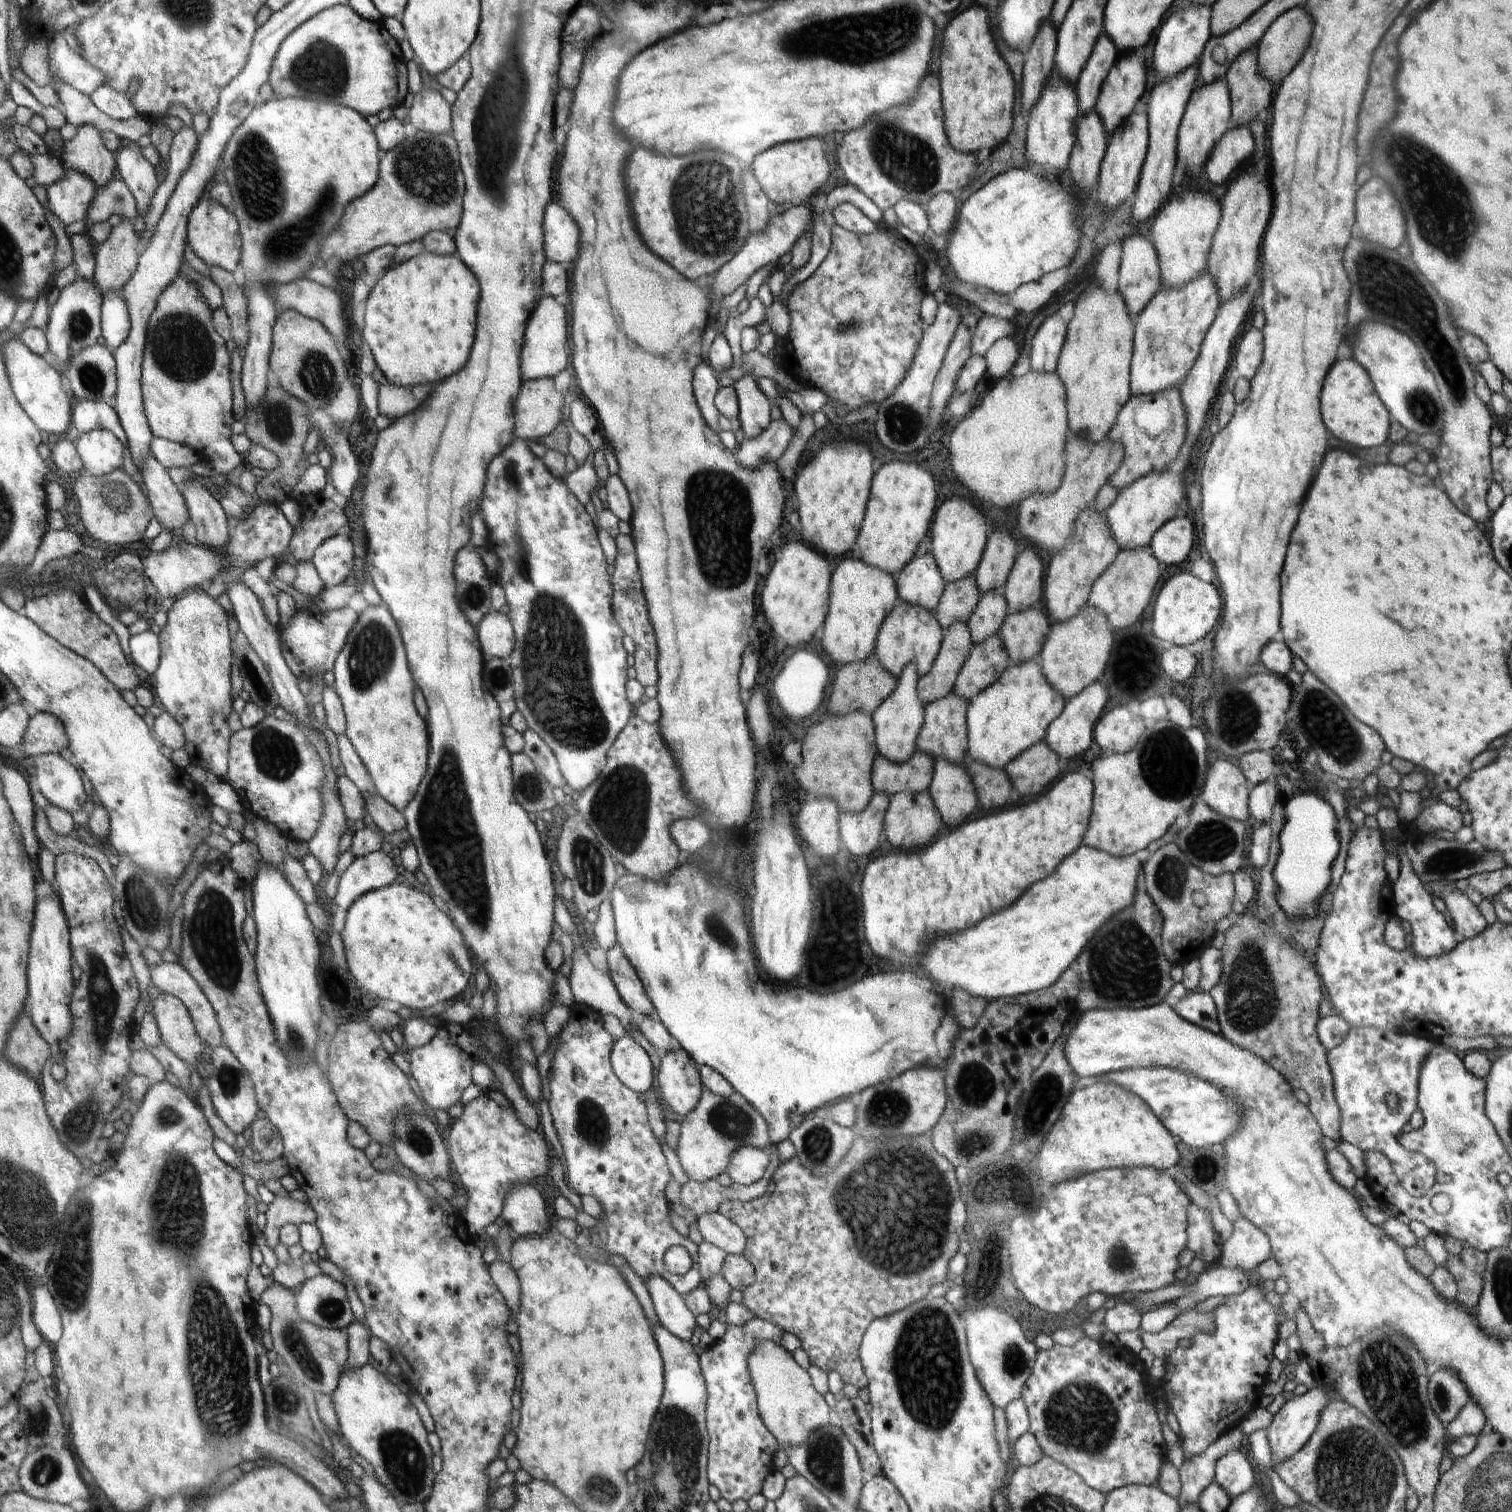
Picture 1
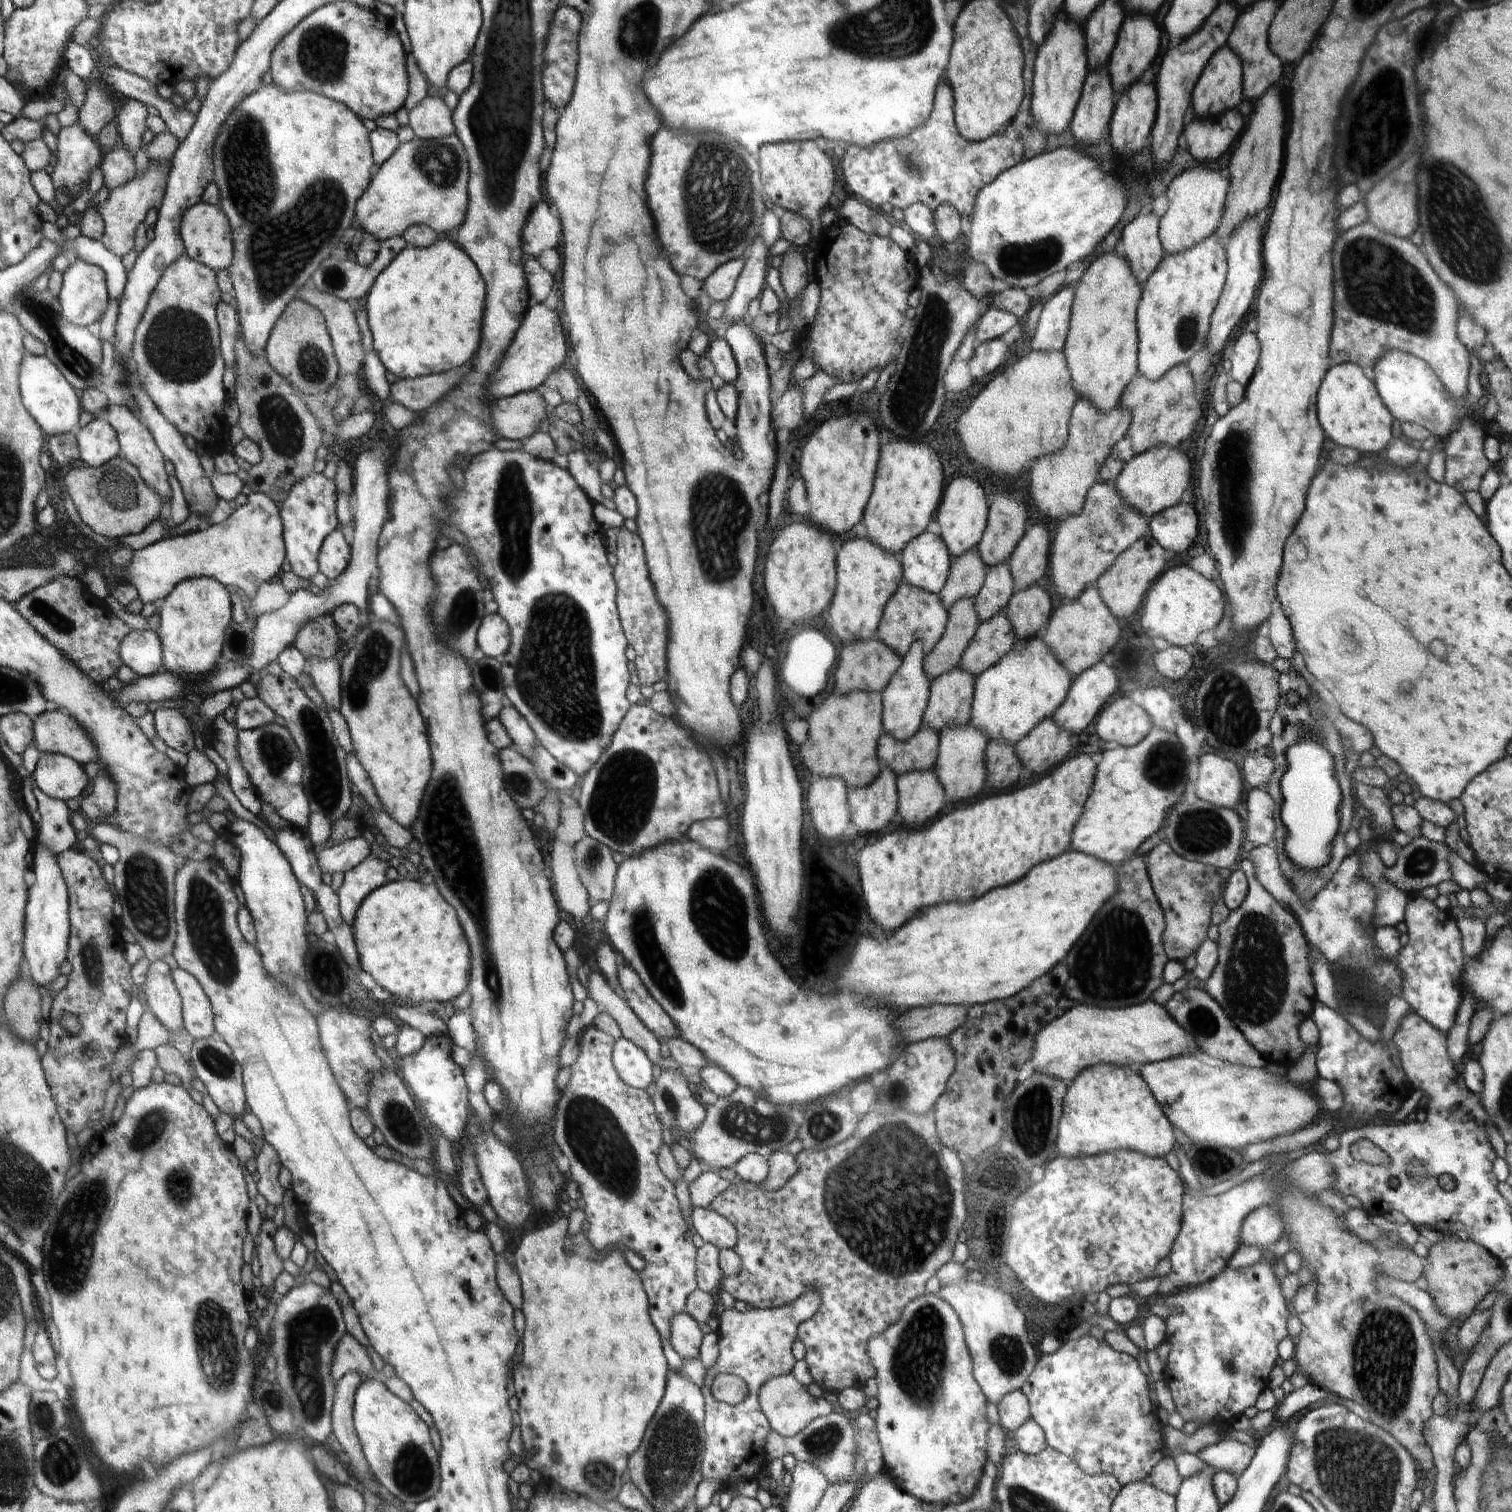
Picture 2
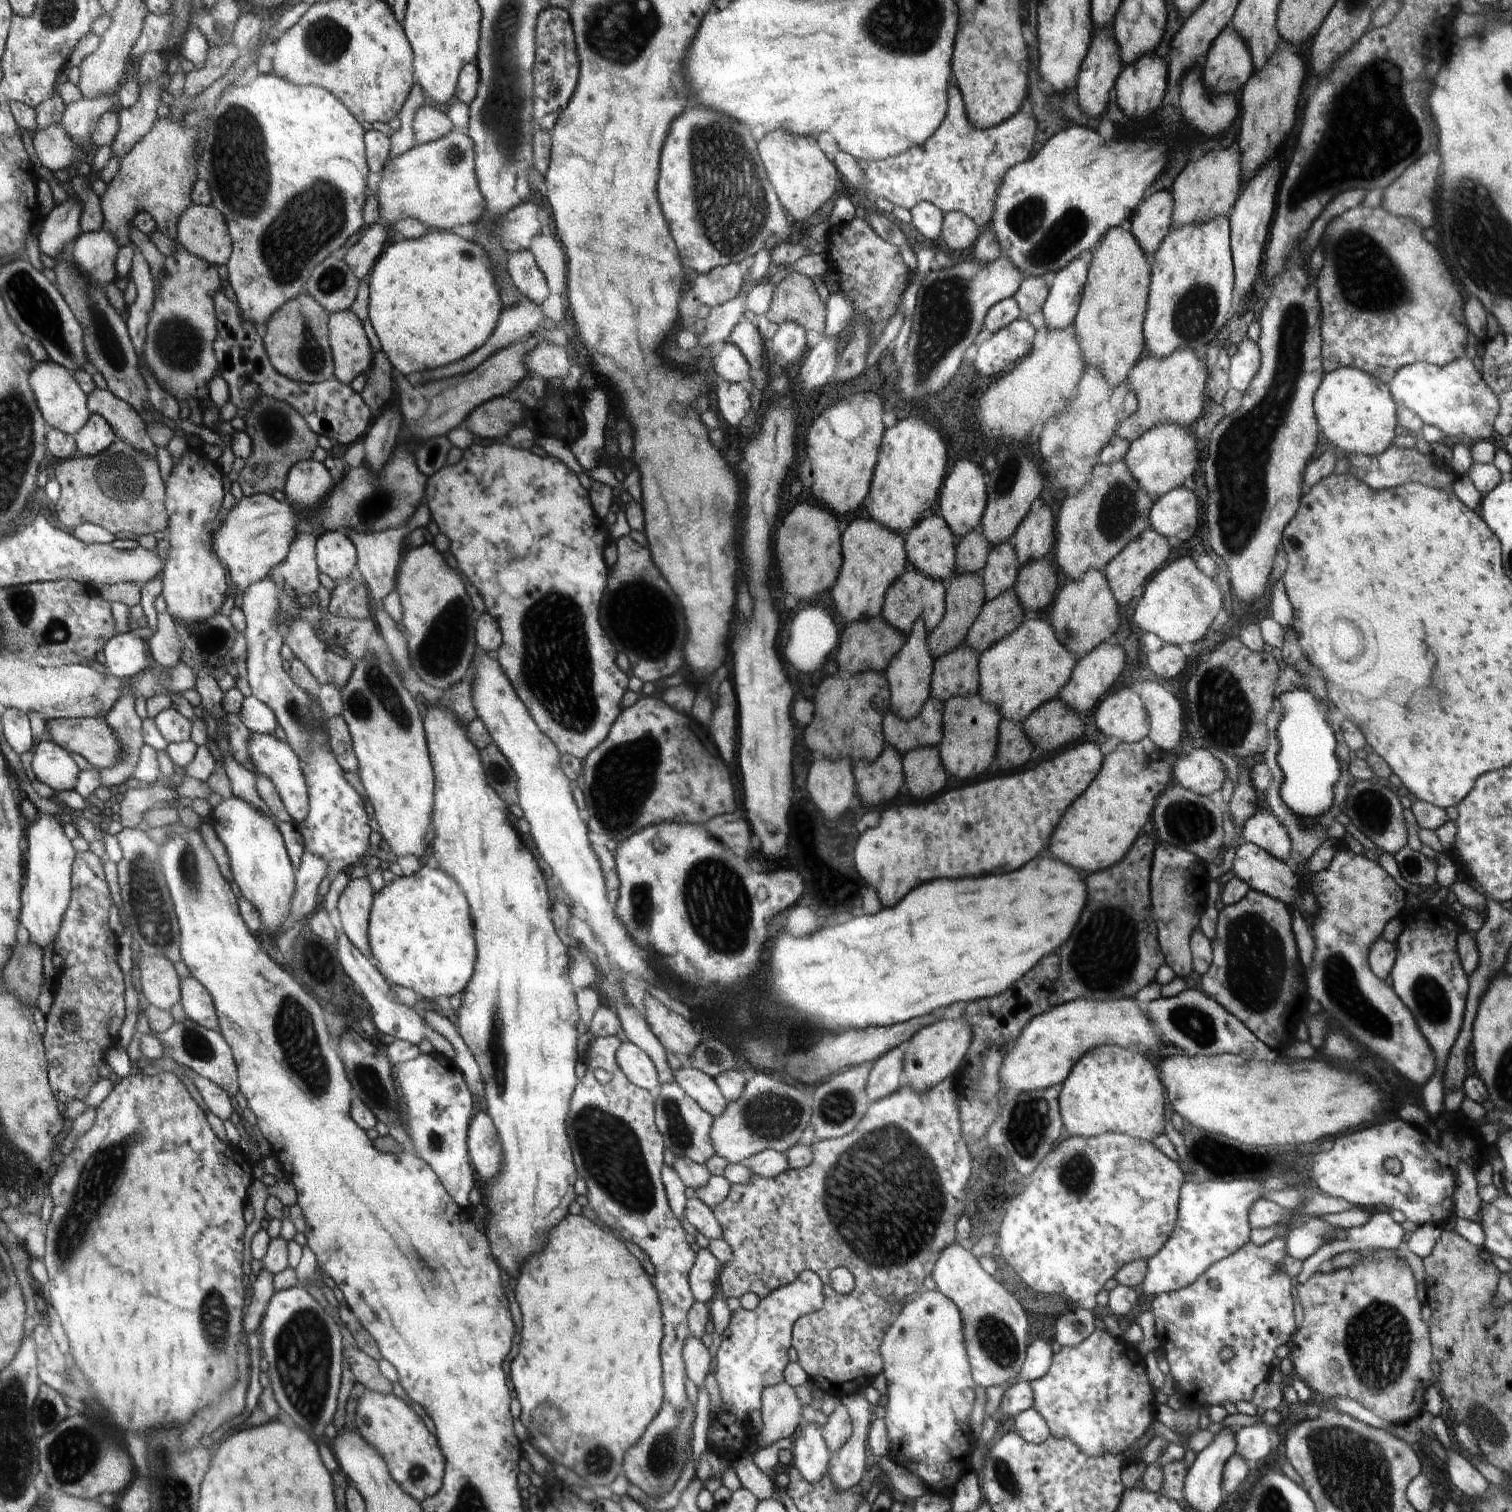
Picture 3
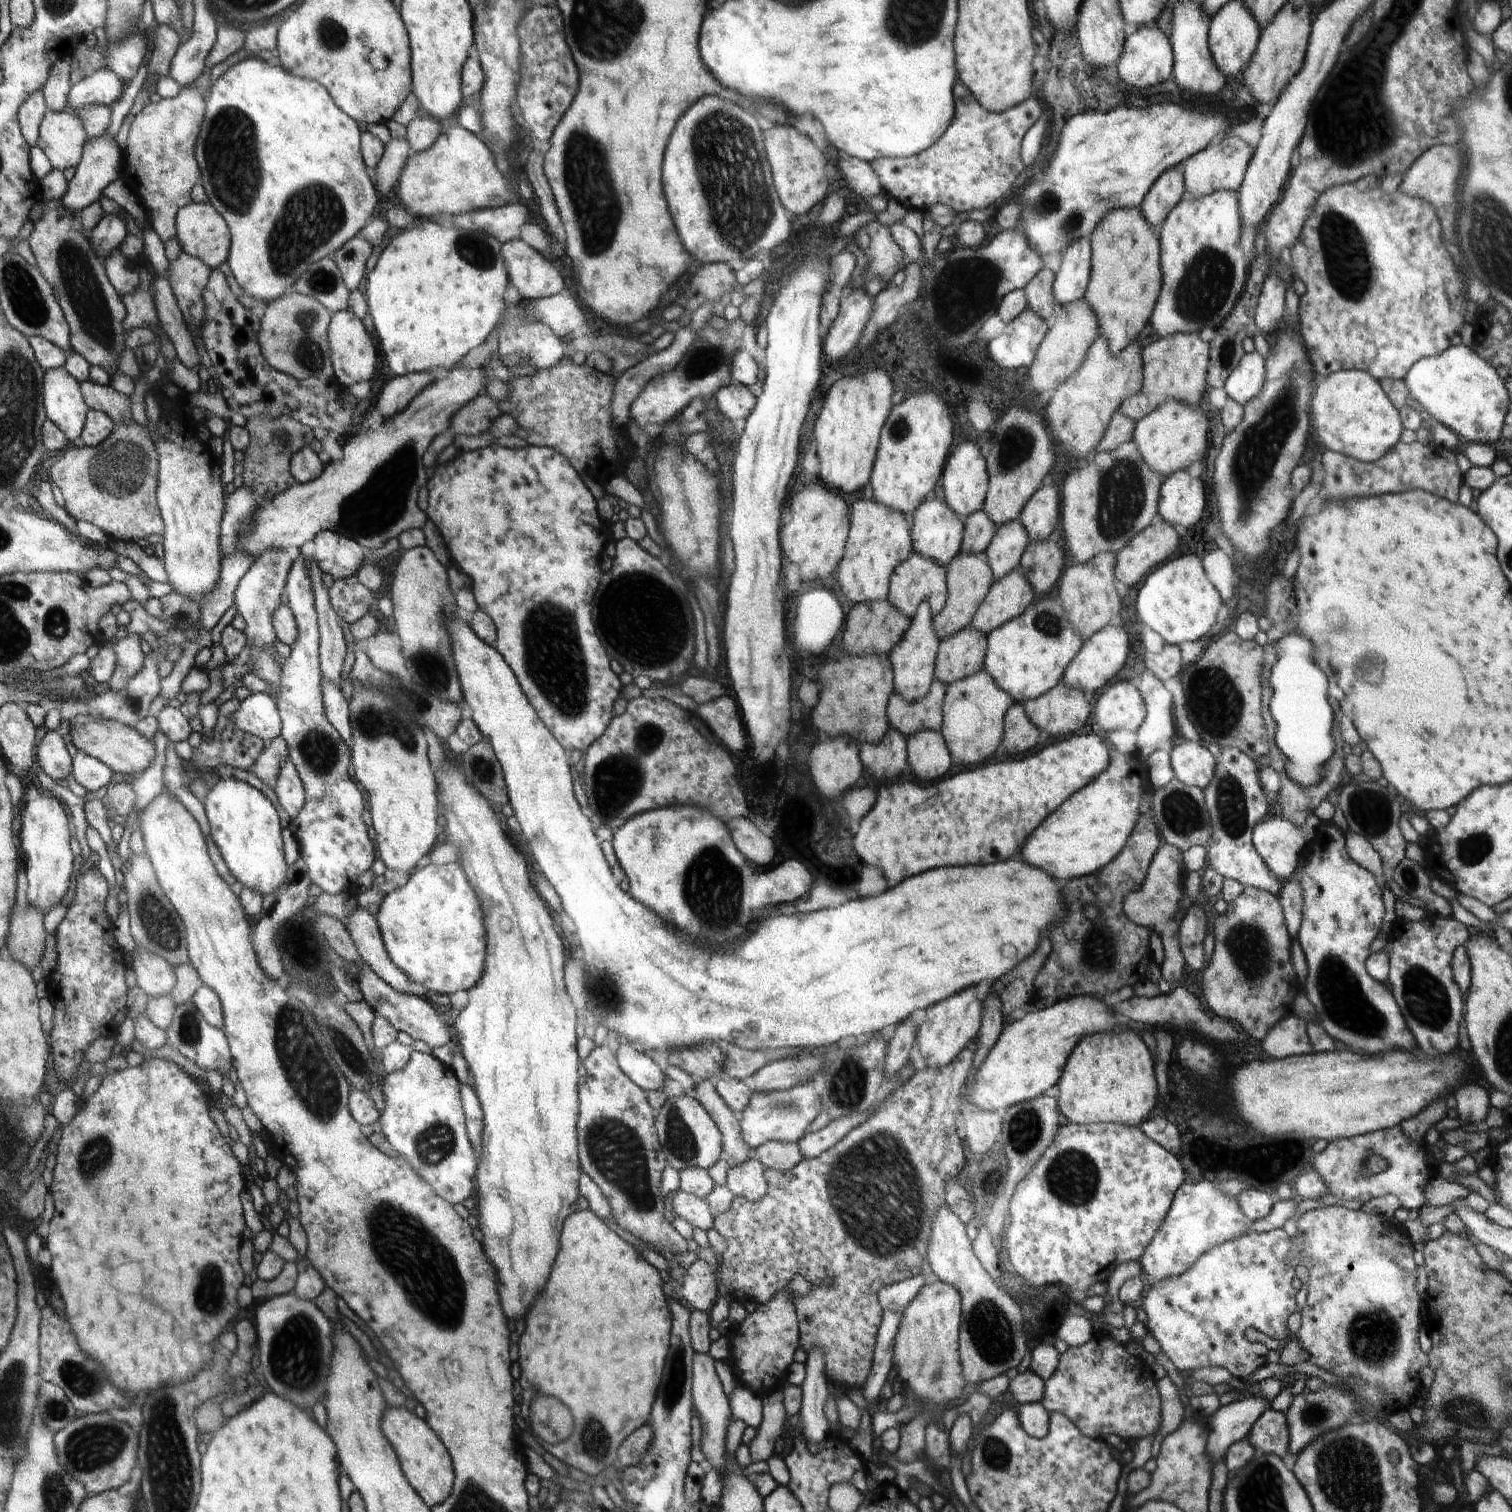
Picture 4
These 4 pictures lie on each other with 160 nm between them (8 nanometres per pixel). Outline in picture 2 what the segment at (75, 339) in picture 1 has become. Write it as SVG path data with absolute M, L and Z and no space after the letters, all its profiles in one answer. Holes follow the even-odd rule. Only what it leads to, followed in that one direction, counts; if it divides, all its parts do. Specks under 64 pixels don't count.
M77 260L66 271L59 299L62 316L70 324L95 330L108 302L104 270Z

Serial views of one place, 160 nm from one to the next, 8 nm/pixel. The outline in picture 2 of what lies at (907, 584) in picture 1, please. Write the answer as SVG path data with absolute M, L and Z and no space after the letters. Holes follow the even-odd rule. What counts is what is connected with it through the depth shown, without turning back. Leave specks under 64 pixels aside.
M933 533L918 535L901 556L906 582L935 595L944 588L952 560L945 541Z

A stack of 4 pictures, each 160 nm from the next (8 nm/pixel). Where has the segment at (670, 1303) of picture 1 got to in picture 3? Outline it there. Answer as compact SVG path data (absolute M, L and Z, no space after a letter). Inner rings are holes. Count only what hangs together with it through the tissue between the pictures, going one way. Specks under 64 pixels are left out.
M690 1333L689 1338L686 1339L684 1359L690 1380L697 1388L704 1387L706 1374L714 1369L714 1357L710 1356L710 1350L704 1346L702 1339L694 1336L693 1333Z

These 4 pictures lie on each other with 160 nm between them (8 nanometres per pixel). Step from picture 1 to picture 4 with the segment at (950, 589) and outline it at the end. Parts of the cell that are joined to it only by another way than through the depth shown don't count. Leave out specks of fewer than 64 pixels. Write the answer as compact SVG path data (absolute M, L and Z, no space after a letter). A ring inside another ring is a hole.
M982 510L966 518L964 525L964 542L961 544L960 552L984 553L996 534L997 526L993 520Z

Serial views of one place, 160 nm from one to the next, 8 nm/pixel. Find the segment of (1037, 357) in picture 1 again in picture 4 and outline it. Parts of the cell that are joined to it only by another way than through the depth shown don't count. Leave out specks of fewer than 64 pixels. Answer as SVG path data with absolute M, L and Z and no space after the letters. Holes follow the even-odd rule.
M1078 239L1062 253L1060 269L1052 285L1057 310L1083 298L1090 278L1091 241Z

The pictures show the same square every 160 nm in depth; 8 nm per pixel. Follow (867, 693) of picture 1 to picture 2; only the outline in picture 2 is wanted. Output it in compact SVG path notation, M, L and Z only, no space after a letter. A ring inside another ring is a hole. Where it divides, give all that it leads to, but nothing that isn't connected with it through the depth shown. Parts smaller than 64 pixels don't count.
M873 636L867 641L855 641L842 645L838 654L838 670L836 670L836 688L842 695L848 695L852 691L882 692L889 686L894 674L901 668L904 662L893 649L881 641L878 636Z

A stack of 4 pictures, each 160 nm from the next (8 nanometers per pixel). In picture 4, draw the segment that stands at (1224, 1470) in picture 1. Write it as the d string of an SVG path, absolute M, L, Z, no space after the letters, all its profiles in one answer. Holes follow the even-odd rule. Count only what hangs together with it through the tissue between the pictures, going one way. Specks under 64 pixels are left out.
M1268 1406L1252 1425L1247 1439L1255 1450L1276 1455L1289 1469L1293 1468L1295 1457L1289 1454L1289 1430L1285 1413L1274 1411Z

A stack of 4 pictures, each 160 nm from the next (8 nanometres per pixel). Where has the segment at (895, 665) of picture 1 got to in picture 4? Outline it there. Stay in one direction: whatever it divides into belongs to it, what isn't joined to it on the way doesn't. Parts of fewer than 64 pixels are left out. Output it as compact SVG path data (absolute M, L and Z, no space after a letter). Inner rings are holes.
M913 551L913 554L906 559L906 564L902 564L902 568L898 568L898 576L894 576L894 588L889 588L889 593L888 602L911 620L917 614L917 607L924 600L928 600L932 613L937 616L948 602L948 569L938 564L937 561L920 556Z

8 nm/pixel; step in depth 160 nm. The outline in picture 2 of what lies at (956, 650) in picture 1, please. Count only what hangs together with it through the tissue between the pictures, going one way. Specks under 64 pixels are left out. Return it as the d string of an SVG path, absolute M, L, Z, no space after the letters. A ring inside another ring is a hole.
M960 599L948 613L948 626L943 638L924 660L925 673L930 682L960 666L963 652L980 623L975 599Z

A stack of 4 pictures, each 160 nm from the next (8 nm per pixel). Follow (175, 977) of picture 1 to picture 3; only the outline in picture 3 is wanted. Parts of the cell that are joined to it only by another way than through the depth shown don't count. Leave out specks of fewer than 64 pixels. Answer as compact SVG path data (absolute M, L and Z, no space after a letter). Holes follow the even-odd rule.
M190 976L181 981L181 1000L186 1017L199 1025L219 1031L217 1012L211 994L200 984L199 980Z

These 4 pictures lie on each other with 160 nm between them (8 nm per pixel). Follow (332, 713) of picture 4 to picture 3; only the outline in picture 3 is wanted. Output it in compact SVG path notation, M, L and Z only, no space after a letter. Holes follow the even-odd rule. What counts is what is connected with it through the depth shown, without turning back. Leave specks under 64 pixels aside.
M341 716L334 717L328 720L328 724L335 761L341 765L342 770L347 774L353 773L352 776L358 776L359 764L345 720Z

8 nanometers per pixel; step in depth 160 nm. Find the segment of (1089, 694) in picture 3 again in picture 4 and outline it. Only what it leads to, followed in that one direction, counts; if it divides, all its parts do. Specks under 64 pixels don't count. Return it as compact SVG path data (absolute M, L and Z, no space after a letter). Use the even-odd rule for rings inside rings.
M1108 624L1083 642L1078 654L1065 668L1063 679L1072 688L1082 689L1088 694L1096 692L1096 690L1100 690L1104 684L1108 684L1120 672L1124 662L1126 662L1126 658L1128 658L1130 646L1128 634L1122 626L1113 627Z

